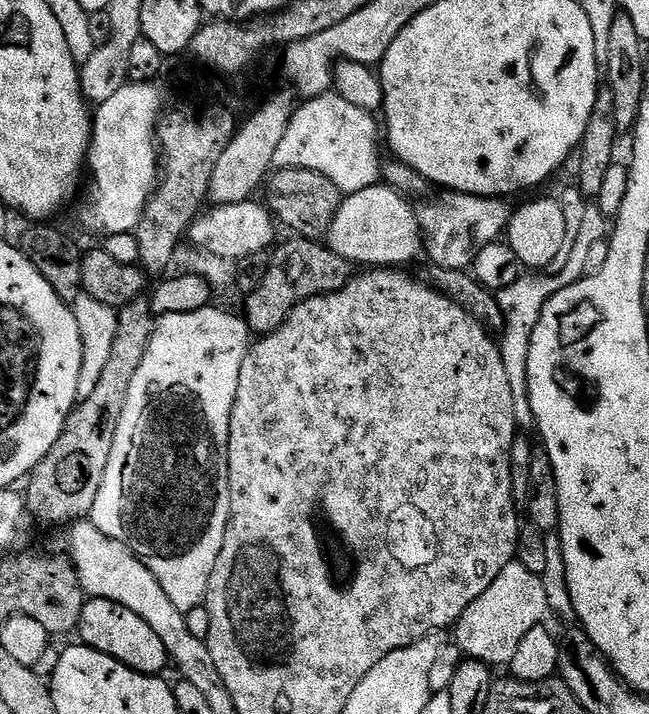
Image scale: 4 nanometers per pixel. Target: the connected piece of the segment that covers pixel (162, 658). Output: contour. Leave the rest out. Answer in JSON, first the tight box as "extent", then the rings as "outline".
{"extent":[78,599,170,676],"outline":[[[85,599],[78,636],[89,648],[122,662],[122,666],[141,672],[144,676],[163,673],[163,668],[167,669],[170,664],[166,646],[162,646],[162,638],[158,638],[148,623],[142,622],[142,618],[134,614],[134,610],[126,610],[126,606],[118,606],[118,602]]]}

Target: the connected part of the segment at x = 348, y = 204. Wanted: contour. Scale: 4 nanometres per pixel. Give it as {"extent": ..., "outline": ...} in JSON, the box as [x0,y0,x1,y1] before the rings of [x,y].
{"extent":[328,182,422,266],"outline":[[[377,182],[366,190],[347,193],[341,199],[338,214],[328,231],[328,247],[334,250],[334,254],[350,261],[353,266],[408,266],[404,264],[410,263],[422,252],[417,209],[408,204],[411,204],[409,197],[400,195],[383,182]]]}

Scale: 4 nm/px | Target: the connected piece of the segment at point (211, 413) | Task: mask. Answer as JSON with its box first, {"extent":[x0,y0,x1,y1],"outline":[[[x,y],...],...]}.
{"extent":[90,306,250,614],"outline":[[[209,306],[202,310],[194,310],[190,314],[170,314],[156,320],[156,329],[152,331],[150,344],[146,346],[142,366],[138,366],[138,374],[134,374],[134,382],[130,382],[130,394],[126,394],[126,406],[122,410],[122,418],[114,434],[110,462],[106,466],[106,474],[98,490],[98,498],[94,498],[90,517],[93,526],[102,530],[102,534],[125,544],[143,562],[150,570],[150,574],[158,578],[158,586],[166,590],[166,598],[170,598],[170,602],[174,602],[174,606],[178,606],[178,610],[185,614],[195,613],[199,609],[196,607],[199,604],[201,607],[205,603],[210,574],[214,570],[214,562],[218,562],[218,554],[222,554],[222,542],[226,538],[226,526],[230,518],[230,478],[228,477],[230,418],[234,410],[234,398],[238,394],[238,374],[242,374],[242,362],[250,347],[250,339],[248,340],[250,329],[239,315],[236,316],[231,316],[230,313],[223,312],[215,306]]]}

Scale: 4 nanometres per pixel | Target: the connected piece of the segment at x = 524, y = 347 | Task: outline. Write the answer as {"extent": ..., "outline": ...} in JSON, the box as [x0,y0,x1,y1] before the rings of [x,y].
{"extent":[496,204,610,432],"outline":[[[595,204],[589,205],[585,218],[578,230],[578,236],[571,247],[569,261],[566,267],[558,275],[547,275],[545,273],[524,274],[514,285],[508,286],[496,294],[499,308],[502,310],[504,327],[501,331],[499,346],[503,354],[503,362],[506,365],[506,374],[509,375],[510,390],[514,397],[514,414],[517,427],[524,432],[535,429],[533,418],[533,407],[530,406],[529,398],[529,354],[530,342],[533,340],[533,332],[542,316],[542,310],[548,304],[550,298],[561,292],[566,286],[574,285],[585,276],[587,255],[591,247],[600,240],[607,239],[610,232],[608,218],[604,216],[599,207]]]}

